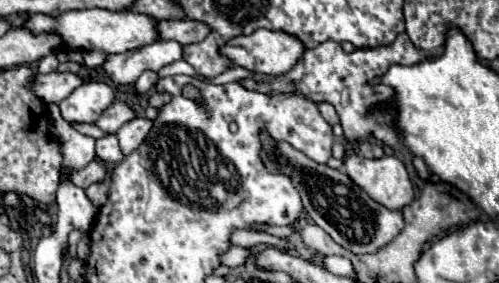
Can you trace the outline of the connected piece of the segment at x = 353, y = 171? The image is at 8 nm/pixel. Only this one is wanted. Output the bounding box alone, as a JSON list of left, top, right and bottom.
[344,154,414,210]

